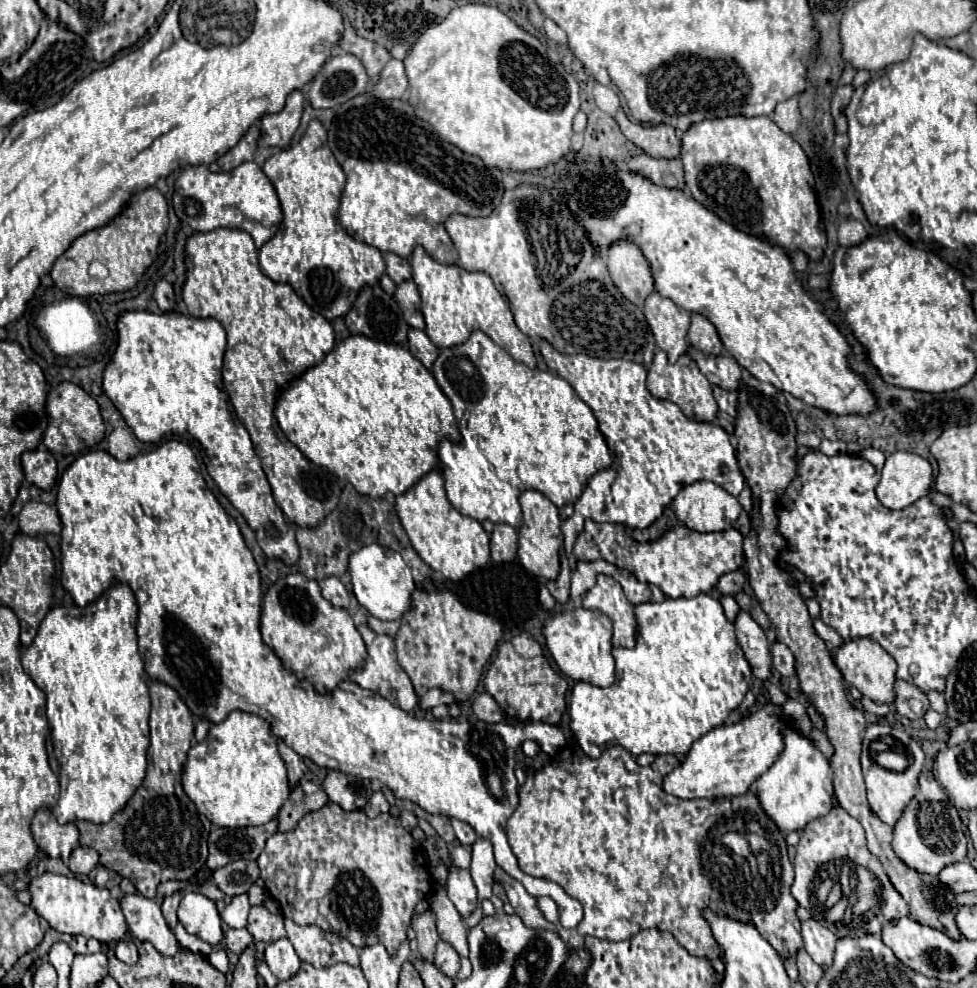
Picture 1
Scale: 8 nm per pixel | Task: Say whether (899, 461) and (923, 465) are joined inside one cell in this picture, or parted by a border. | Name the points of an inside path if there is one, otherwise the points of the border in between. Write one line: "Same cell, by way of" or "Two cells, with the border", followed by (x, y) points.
Same cell, by way of (911, 466)

